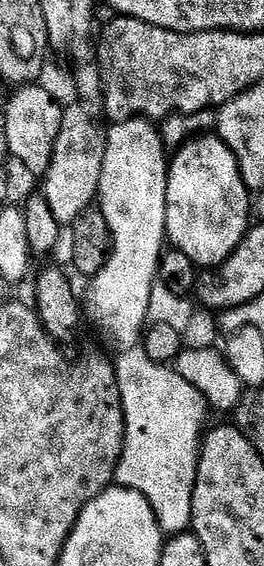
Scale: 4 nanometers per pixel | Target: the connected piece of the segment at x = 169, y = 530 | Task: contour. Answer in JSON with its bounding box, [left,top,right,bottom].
[114,347,209,534]

